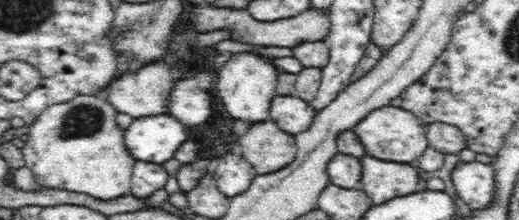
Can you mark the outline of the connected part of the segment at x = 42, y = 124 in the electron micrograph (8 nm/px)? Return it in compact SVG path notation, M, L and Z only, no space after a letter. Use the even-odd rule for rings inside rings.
M77 96L69 102L47 108L29 125L28 138L22 148L25 167L43 187L83 193L102 201L126 195L131 190L135 160L125 148L124 130L117 124L117 115L118 112L104 96Z

